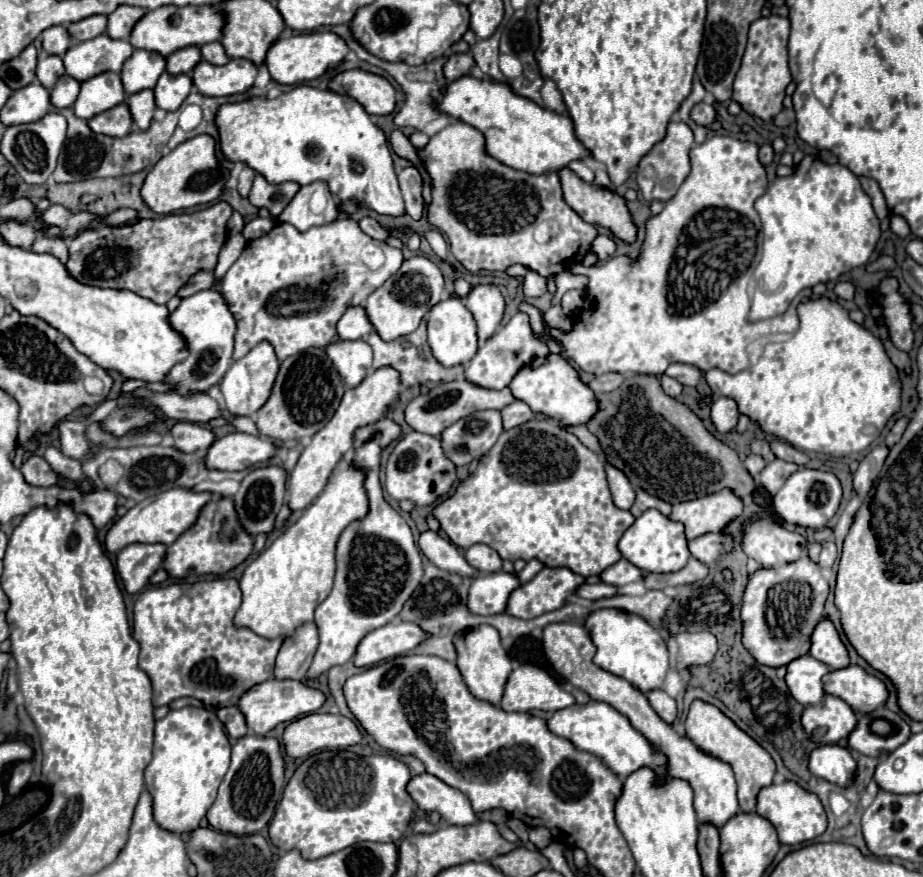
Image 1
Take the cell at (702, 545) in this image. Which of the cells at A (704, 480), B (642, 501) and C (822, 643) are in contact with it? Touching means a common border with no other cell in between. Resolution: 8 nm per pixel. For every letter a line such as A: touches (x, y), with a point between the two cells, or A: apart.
A: apart
B: apart
C: apart

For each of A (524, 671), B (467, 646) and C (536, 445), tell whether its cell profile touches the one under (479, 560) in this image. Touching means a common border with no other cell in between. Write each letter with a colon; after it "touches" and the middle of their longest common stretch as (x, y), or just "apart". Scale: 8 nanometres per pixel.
A: apart
B: apart
C: touches (488, 546)

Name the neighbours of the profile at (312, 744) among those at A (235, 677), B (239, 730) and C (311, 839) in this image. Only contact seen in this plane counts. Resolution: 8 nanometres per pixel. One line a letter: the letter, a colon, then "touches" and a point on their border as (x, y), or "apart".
A: apart
B: apart
C: touches (323, 750)

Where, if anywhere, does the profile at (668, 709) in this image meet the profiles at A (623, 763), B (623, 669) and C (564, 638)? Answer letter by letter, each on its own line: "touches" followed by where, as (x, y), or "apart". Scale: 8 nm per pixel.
A: apart
B: touches (653, 689)
C: touches (655, 711)

